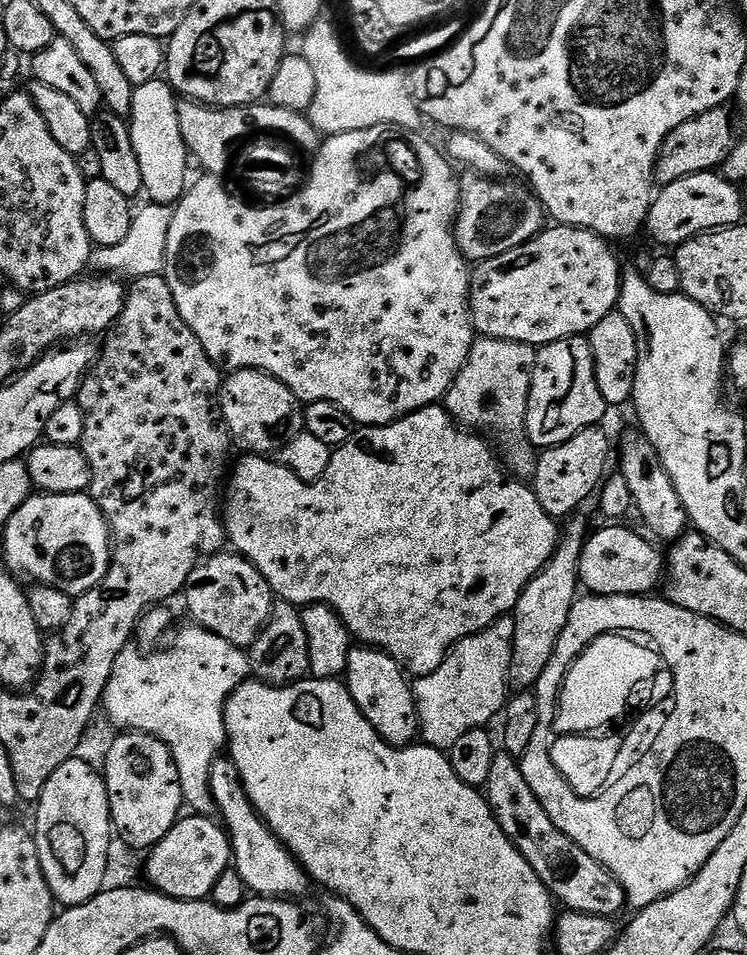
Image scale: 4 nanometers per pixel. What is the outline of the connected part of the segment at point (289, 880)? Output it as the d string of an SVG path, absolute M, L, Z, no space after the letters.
M231 759L213 760L207 776L208 788L212 791L212 800L216 803L217 810L224 815L222 824L227 831L228 839L232 842L234 871L242 878L245 889L256 896L273 898L300 898L296 896L306 895L310 887L308 873L300 867L296 857L268 829L268 825L256 812L256 808L244 792L244 786L240 782L240 777Z

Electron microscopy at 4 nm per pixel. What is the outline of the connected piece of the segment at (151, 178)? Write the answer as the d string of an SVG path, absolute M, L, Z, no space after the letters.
M157 78L135 87L128 117L129 132L142 171L143 193L153 204L175 205L188 186L186 172L190 157L179 129L177 106L177 95L165 79Z

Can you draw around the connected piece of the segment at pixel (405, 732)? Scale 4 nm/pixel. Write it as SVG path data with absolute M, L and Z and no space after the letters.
M353 646L348 651L348 665L343 679L358 710L362 710L366 722L370 722L370 726L384 741L408 746L417 739L416 694L409 677L394 658L374 648Z

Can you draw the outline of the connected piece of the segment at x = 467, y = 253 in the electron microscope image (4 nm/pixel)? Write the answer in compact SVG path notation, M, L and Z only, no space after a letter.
M500 178L468 179L472 180L460 184L460 207L454 221L454 239L465 260L498 258L533 240L545 227L544 205L523 183L503 184L505 181Z

